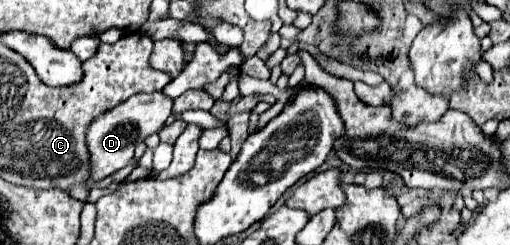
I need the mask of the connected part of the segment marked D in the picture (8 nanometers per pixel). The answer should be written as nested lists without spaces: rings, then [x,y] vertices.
[[[162,92],[138,94],[132,96],[130,102],[118,104],[103,115],[96,118],[88,126],[88,150],[90,150],[90,180],[104,180],[116,170],[124,168],[134,158],[134,148],[150,134],[160,132],[166,118],[170,116],[172,100]]]

